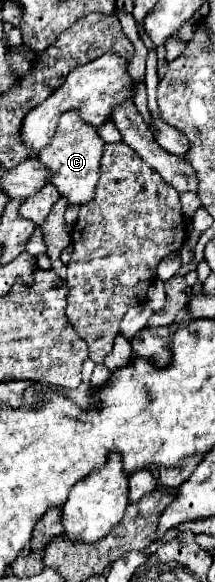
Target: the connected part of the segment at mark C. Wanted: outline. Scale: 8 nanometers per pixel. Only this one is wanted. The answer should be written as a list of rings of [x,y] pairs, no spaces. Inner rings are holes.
[[[70,110],[66,114],[62,114],[50,146],[46,146],[46,150],[40,150],[38,160],[50,168],[50,172],[52,172],[50,182],[54,186],[58,186],[60,194],[64,198],[68,198],[70,204],[80,206],[80,204],[90,202],[90,198],[94,196],[94,188],[96,188],[96,182],[100,176],[102,148],[104,148],[104,140],[98,136],[98,130],[94,126],[82,122],[82,118],[78,118],[76,110]]]

